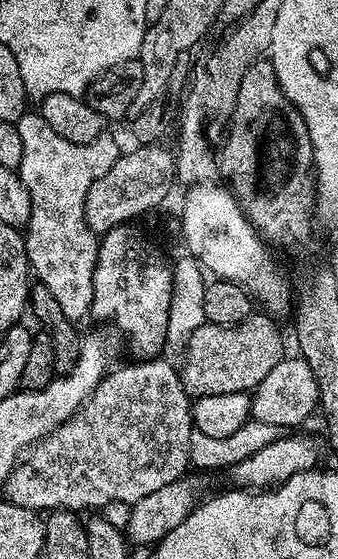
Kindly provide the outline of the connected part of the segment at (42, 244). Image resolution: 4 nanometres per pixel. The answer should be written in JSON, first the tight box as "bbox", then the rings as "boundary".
{"bbox":[17,111,121,323],"boundary":[[[28,111],[17,122],[24,150],[18,167],[19,178],[29,191],[31,218],[25,226],[27,264],[38,284],[49,287],[53,299],[69,320],[79,323],[90,314],[93,303],[93,275],[99,258],[100,238],[87,226],[85,199],[89,187],[117,163],[121,148],[110,135],[88,145],[61,139],[38,112]]]}

